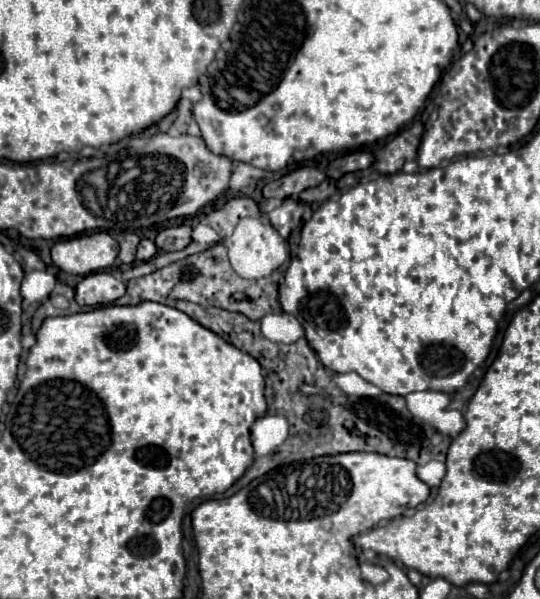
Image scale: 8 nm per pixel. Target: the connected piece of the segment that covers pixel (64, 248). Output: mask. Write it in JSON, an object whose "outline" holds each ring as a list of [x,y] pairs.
{"outline":[[[94,232],[60,240],[52,246],[52,262],[68,272],[88,276],[114,264],[118,244],[109,232]]]}

